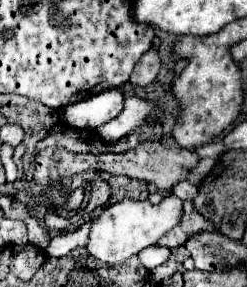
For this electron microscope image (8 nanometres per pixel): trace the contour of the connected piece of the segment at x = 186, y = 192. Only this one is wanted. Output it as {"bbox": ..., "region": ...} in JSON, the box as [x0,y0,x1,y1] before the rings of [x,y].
{"bbox":[173,181,197,201],"region":[[[181,181],[181,185],[177,185],[177,189],[173,191],[177,197],[181,197],[183,201],[193,201],[197,197],[197,187],[191,185],[189,181]]]}

